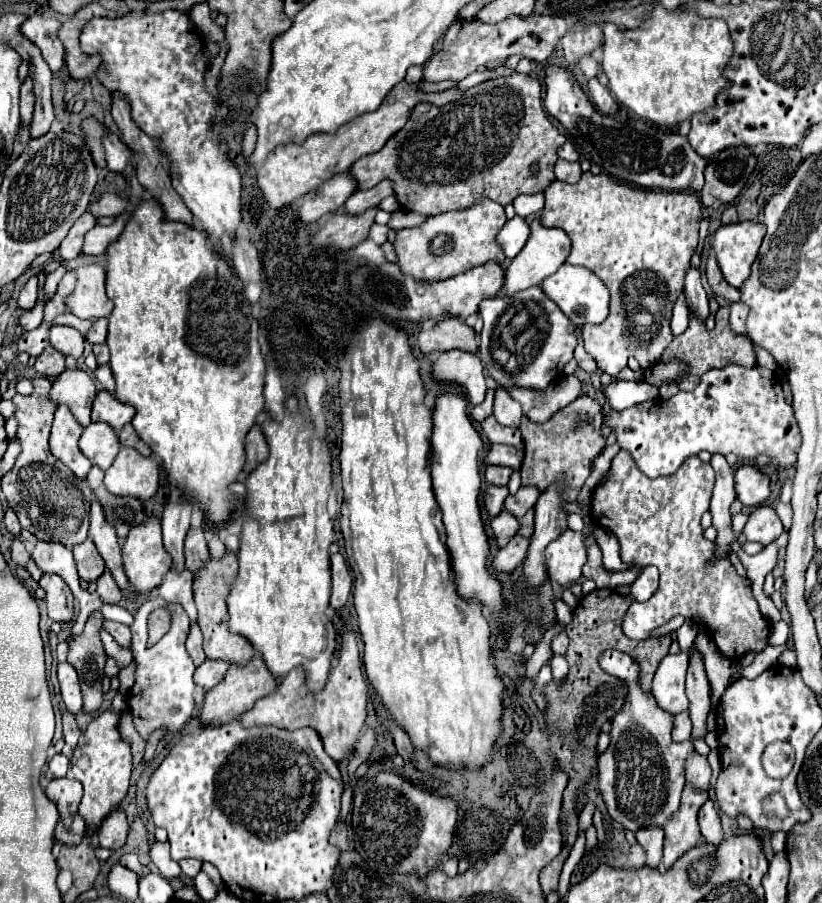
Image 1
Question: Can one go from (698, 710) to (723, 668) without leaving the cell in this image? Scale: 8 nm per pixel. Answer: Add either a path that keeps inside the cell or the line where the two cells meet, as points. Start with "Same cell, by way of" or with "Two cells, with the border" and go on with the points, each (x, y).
Two cells, with the border (693, 647), (696, 648), (696, 650), (698, 650), (698, 652), (701, 654), (701, 657), (703, 658), (704, 668), (710, 685), (711, 712)

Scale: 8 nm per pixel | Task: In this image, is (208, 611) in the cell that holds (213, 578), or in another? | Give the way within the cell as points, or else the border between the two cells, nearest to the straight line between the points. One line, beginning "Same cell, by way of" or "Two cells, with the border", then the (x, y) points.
Same cell, by way of (208, 594)

